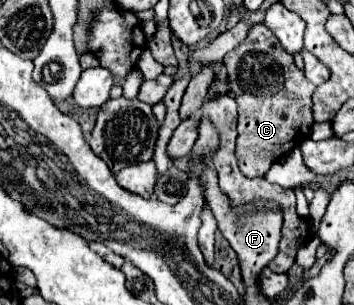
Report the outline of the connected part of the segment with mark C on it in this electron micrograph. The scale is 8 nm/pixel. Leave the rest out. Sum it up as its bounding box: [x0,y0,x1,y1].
[223,24,315,178]

